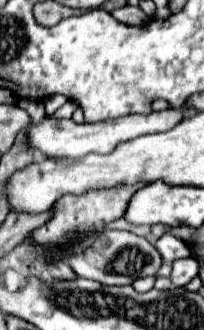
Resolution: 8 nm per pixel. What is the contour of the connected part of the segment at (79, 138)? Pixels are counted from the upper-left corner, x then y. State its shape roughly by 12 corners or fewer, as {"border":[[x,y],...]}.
{"border":[[169,108],[107,122],[43,118],[27,144],[49,158],[109,154],[119,142],[171,130]]}

